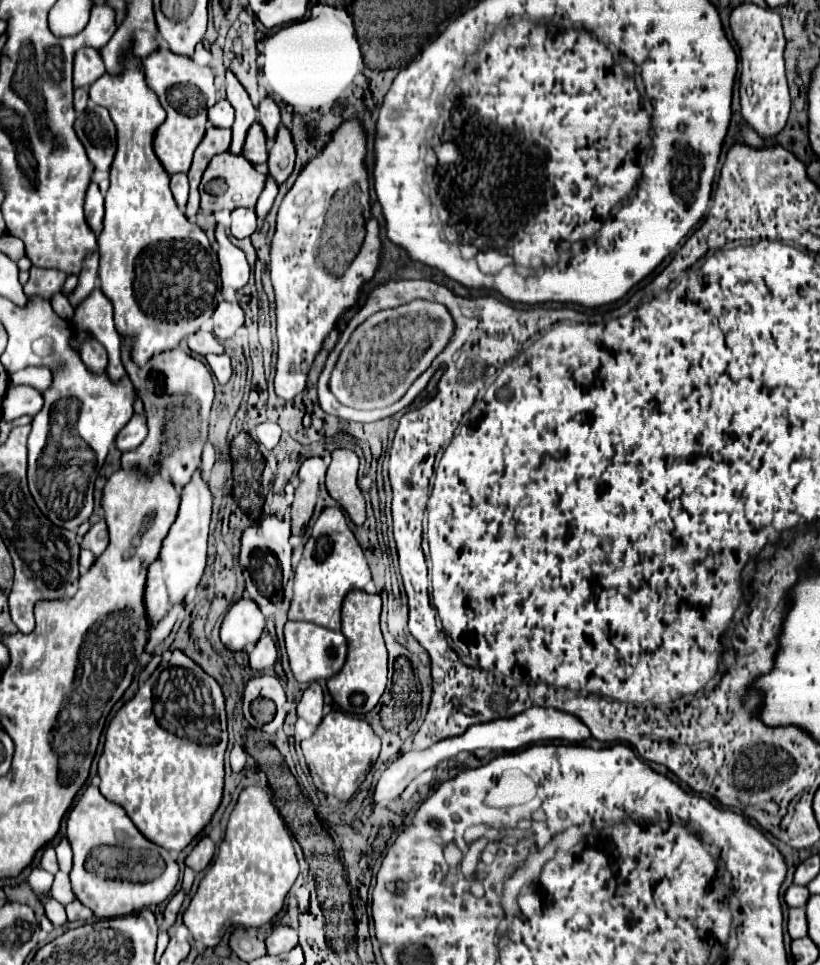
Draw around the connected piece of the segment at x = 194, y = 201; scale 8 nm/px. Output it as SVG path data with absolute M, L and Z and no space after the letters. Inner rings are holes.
M210 126L204 134L204 140L200 142L196 154L194 154L194 162L188 170L188 178L190 178L190 198L188 198L188 206L186 206L186 214L192 216L198 212L198 204L200 204L200 196L198 196L198 184L202 180L202 174L208 166L208 162L216 156L226 152L230 146L230 130L224 128L214 128Z

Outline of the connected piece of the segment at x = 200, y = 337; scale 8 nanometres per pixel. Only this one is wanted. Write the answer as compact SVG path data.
M200 330L198 334L194 334L188 340L188 346L190 346L192 352L202 354L202 356L206 356L210 352L214 352L214 354L222 354L224 352L224 346L216 340L216 336L212 332L204 332L204 330Z

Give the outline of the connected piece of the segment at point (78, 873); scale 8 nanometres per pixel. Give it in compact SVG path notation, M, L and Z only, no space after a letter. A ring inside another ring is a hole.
M96 786L84 788L84 792L78 796L74 808L70 810L66 824L68 824L66 834L68 834L68 840L74 850L74 866L70 870L72 892L84 906L88 906L94 912L94 916L98 916L98 918L128 916L136 910L142 910L148 906L158 906L172 894L172 890L178 882L176 860L170 856L168 850L146 840L140 834L140 830L134 826L134 822L128 818L124 808L114 802L106 802Z

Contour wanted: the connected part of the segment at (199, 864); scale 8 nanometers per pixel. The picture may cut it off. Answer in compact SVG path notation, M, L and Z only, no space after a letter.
M204 836L204 838L192 848L192 852L188 854L188 858L186 858L186 866L192 866L194 872L204 870L204 868L208 866L208 862L212 860L212 856L214 856L214 848L216 848L216 846L214 846L212 838Z

